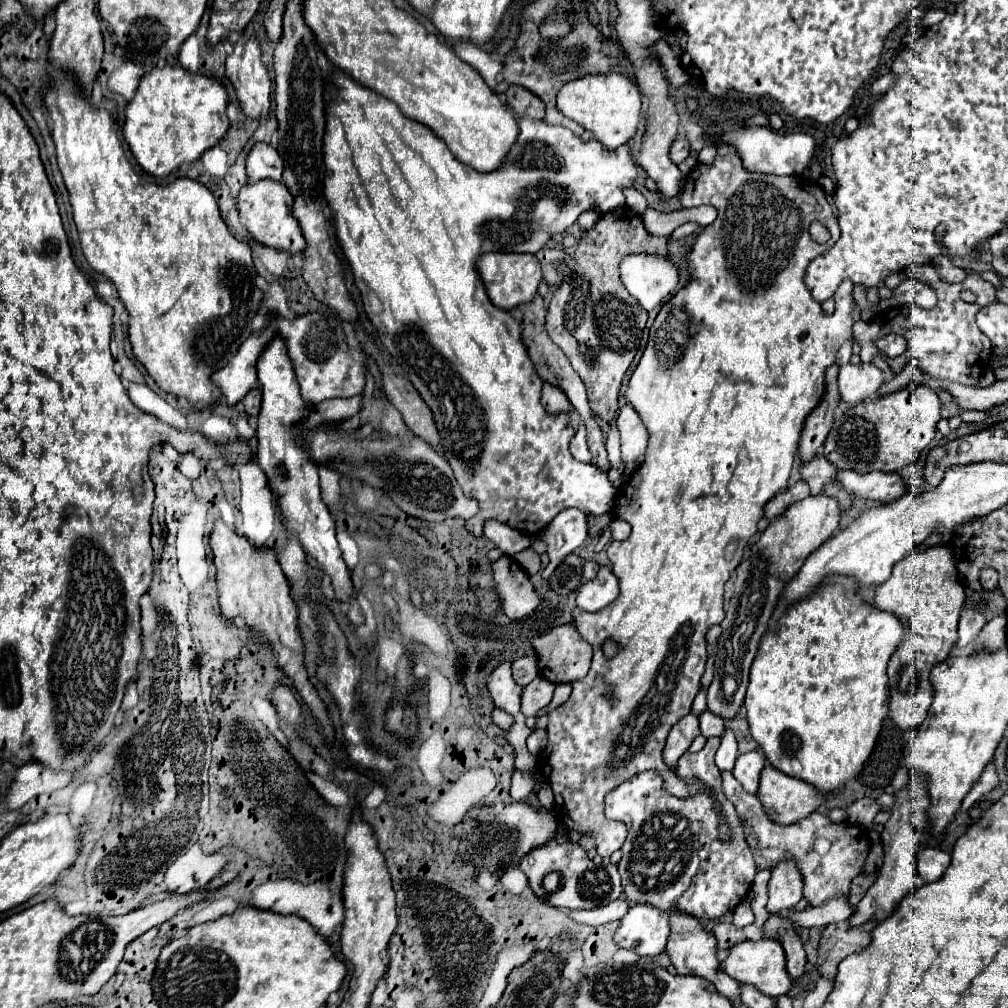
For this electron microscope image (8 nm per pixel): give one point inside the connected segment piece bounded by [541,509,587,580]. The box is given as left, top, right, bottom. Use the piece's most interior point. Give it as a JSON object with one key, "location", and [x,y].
{"location":[567,531]}

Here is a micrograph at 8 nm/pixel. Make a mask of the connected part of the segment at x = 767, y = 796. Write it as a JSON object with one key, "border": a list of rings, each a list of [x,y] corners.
{"border":[[[765,765],[761,773],[761,785],[757,797],[761,799],[767,815],[779,825],[791,825],[825,801],[825,793],[817,791],[801,779],[793,779],[773,765]]]}

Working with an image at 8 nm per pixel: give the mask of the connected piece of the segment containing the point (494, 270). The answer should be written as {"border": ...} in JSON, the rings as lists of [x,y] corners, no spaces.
{"border":[[[483,253],[477,259],[477,271],[479,277],[485,285],[485,291],[493,305],[501,309],[513,309],[521,303],[527,303],[533,299],[539,287],[541,271],[539,271],[539,261],[535,255],[519,255],[519,253]]]}

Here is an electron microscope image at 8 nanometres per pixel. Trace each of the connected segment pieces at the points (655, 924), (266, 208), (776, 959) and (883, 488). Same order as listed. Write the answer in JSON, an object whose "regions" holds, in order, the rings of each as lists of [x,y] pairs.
{"regions":[[[[633,905],[621,919],[613,941],[617,947],[635,951],[641,957],[663,953],[669,939],[669,915],[651,905]]],[[[263,179],[257,183],[249,183],[241,189],[237,197],[237,207],[239,207],[239,219],[241,223],[249,229],[249,233],[267,247],[279,249],[279,251],[289,251],[289,253],[303,253],[305,251],[305,237],[301,233],[299,221],[293,217],[293,197],[289,189],[271,179]]],[[[759,939],[759,941],[743,941],[741,945],[733,945],[727,959],[721,961],[721,969],[729,973],[729,977],[737,979],[743,985],[753,985],[767,997],[785,995],[791,989],[791,977],[785,969],[785,951],[775,939]]],[[[839,471],[837,481],[855,497],[865,497],[881,503],[893,503],[907,491],[907,481],[899,473],[875,471],[873,475],[859,475],[853,471]]]]}

